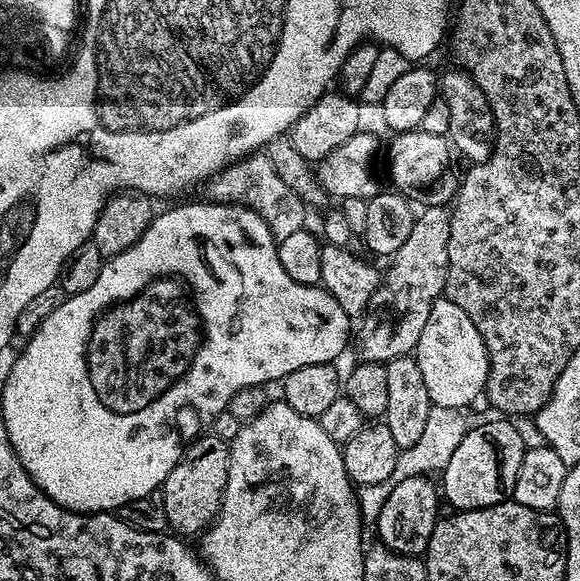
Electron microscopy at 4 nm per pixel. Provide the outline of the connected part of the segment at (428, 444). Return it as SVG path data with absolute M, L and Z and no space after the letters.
M432 405L429 411L429 420L425 423L425 432L417 438L417 443L413 443L413 447L400 452L393 475L389 475L389 479L385 479L385 483L364 485L358 490L359 511L364 518L379 518L381 507L385 507L385 499L389 499L389 495L393 491L393 487L397 487L397 483L414 477L442 474L444 467L449 463L449 455L453 455L453 451L457 451L461 439L465 439L467 434L469 422L463 416L464 414L460 410L453 407Z

